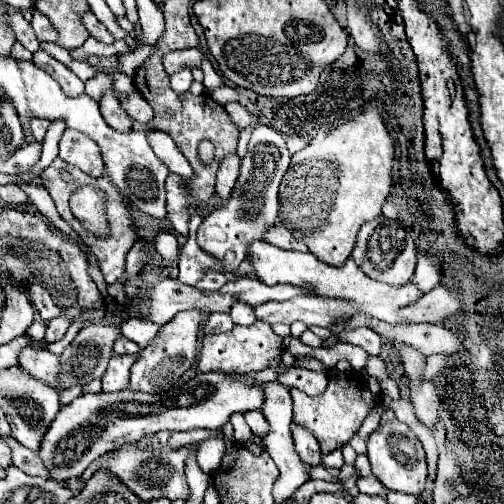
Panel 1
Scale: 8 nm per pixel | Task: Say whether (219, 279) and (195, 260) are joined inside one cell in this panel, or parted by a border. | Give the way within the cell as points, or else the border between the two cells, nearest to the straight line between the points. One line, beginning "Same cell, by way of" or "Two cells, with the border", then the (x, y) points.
Two cells, with the border (196, 286), (196, 283), (200, 281), (200, 279), (202, 279), (204, 273), (206, 273), (206, 271), (209, 268), (216, 268), (220, 271), (223, 271)

